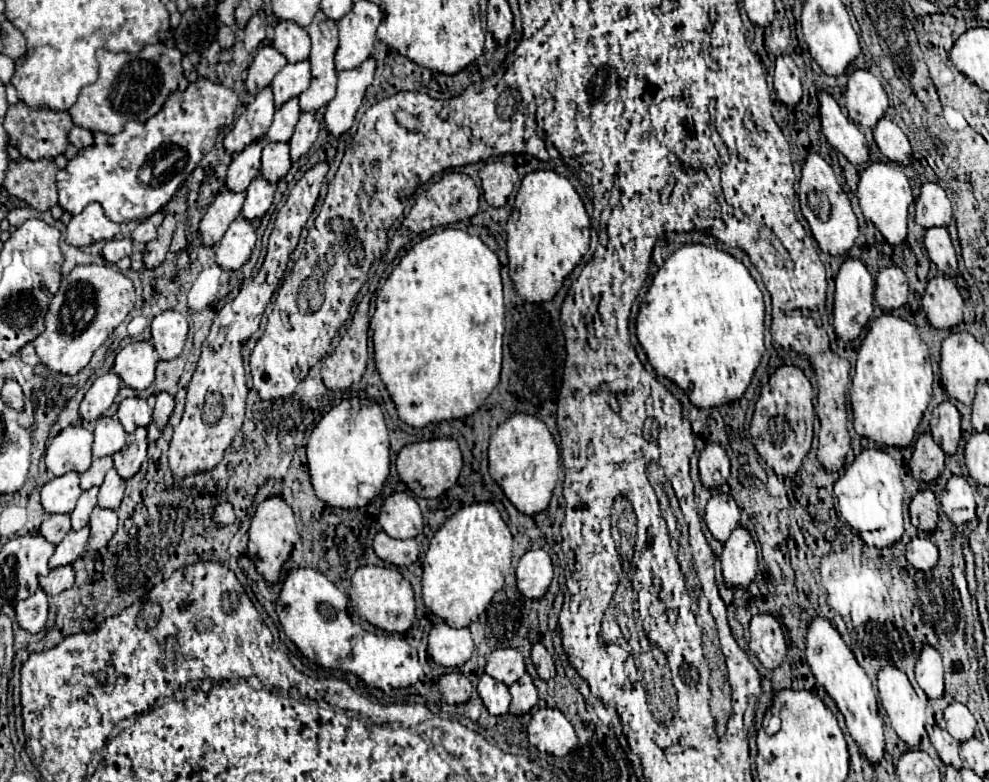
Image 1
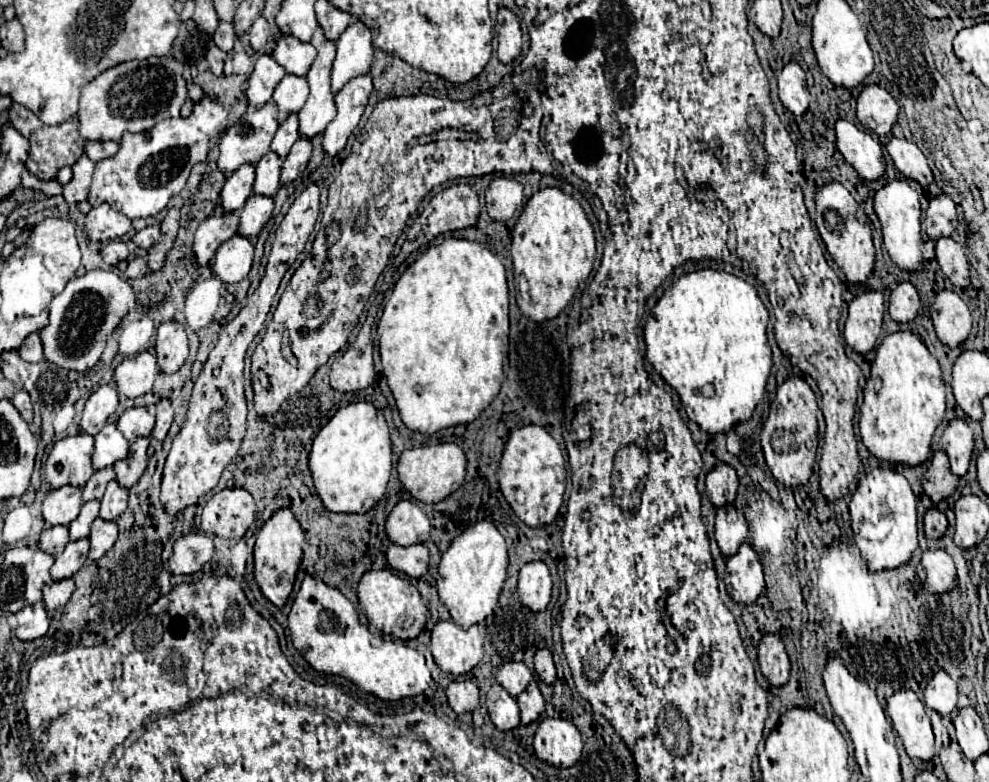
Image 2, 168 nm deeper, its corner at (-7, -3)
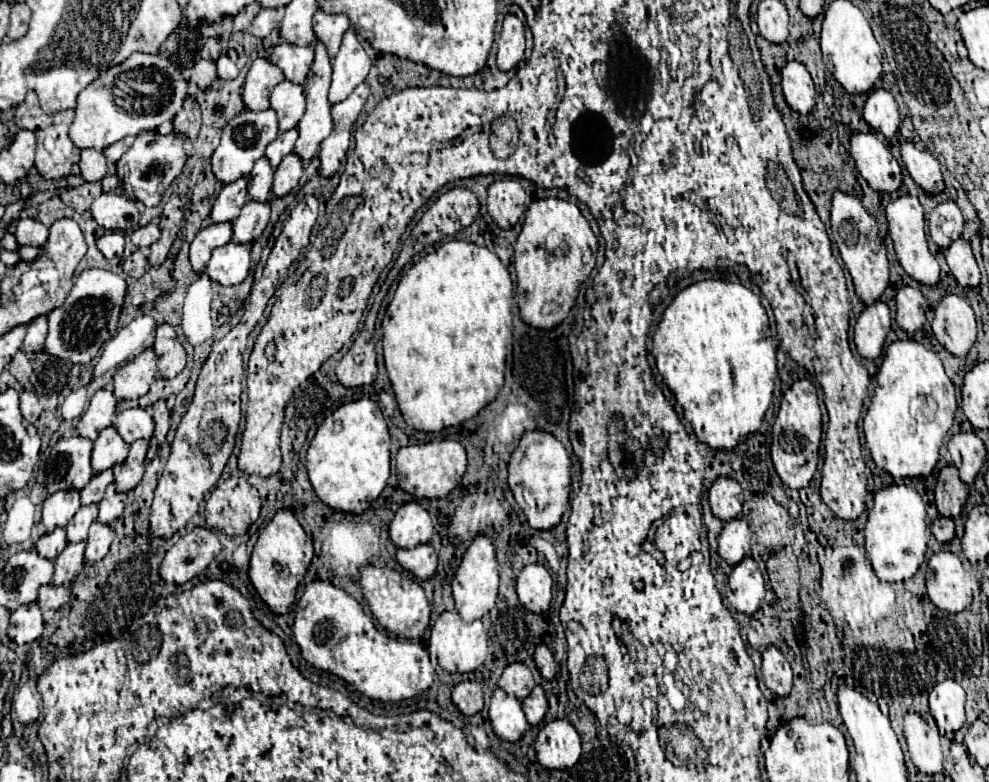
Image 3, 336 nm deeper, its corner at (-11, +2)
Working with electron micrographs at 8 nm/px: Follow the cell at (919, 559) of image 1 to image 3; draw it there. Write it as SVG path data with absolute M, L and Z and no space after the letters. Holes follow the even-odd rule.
M936 551L928 559L926 587L932 603L950 613L962 611L972 601L972 577L950 551Z

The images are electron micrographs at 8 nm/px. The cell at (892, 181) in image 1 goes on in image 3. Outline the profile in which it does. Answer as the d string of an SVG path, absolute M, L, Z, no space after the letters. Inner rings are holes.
M900 195L894 201L888 203L886 207L886 217L888 217L888 235L894 241L894 249L896 249L896 257L900 261L900 265L904 267L904 271L916 279L918 283L924 285L936 285L938 283L938 275L940 275L940 267L938 261L934 259L934 255L928 249L928 241L926 241L926 223L924 218L924 209L918 201L918 197L914 195Z

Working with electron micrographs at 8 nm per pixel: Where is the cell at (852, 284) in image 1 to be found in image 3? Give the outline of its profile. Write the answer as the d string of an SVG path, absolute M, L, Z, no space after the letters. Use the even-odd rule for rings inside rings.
M876 301L860 313L854 325L854 343L862 357L876 359L890 331L890 309L886 303Z

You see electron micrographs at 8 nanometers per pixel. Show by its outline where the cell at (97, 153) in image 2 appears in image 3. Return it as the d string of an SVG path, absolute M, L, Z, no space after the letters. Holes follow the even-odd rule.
M126 137L126 139L120 139L120 141L116 141L116 143L112 143L110 147L106 147L104 149L104 155L112 161L112 163L116 163L126 151L128 151L128 147L132 145L132 141L134 141L134 137Z

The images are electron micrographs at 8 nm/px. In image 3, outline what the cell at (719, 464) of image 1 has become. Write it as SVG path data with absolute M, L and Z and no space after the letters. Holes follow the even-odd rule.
M718 477L710 487L710 507L712 513L726 521L742 513L742 487L736 479Z

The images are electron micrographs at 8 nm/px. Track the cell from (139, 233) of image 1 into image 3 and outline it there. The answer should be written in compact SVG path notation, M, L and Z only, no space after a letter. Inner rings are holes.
M148 223L146 227L140 227L140 229L136 229L136 231L132 233L132 243L134 243L136 247L140 247L140 249L146 249L146 247L150 247L158 237L160 237L158 225L156 225L156 223Z

